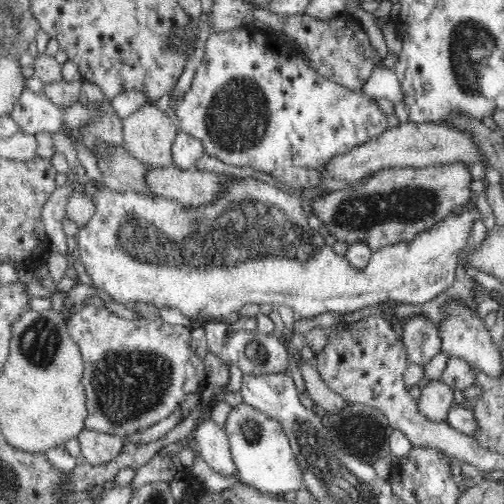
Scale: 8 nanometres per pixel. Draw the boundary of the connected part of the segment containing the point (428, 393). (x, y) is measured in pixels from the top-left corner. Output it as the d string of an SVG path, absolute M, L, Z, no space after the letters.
M439 378L432 379L420 390L418 410L434 422L442 422L454 405L454 388Z

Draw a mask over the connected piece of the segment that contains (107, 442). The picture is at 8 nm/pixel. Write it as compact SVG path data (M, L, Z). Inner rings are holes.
M84 428L77 438L81 448L80 458L92 466L108 464L121 454L125 439Z

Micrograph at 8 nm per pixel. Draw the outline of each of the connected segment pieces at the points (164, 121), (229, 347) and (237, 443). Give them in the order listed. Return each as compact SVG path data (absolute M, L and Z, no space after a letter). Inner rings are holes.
M152 104L121 119L125 148L148 168L171 168L173 140L178 128L163 110Z
M258 330L234 331L226 337L225 350L227 362L235 364L243 373L261 375L290 370L284 342L272 334Z
M243 400L231 408L223 429L228 436L231 456L242 484L248 484L260 494L271 496L297 492L304 487L302 468L298 466L298 459L294 457L289 439L276 419L250 407Z

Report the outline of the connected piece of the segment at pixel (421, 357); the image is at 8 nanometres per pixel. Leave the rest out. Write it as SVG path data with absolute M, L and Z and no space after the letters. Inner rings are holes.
M410 322L402 326L402 340L407 350L408 362L426 366L441 351L441 338L436 324L428 322L428 332L412 332Z

